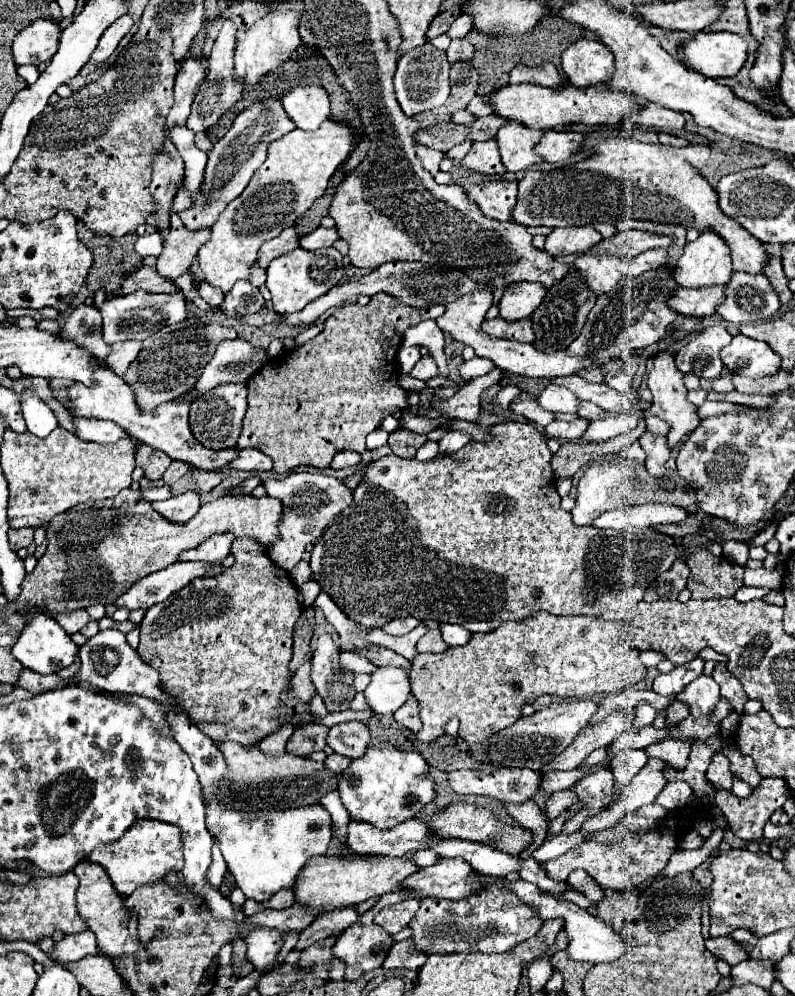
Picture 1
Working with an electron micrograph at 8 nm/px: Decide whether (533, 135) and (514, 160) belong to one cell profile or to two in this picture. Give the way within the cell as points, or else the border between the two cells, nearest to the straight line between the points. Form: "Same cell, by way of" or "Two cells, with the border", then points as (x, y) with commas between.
Same cell, by way of (527, 149)

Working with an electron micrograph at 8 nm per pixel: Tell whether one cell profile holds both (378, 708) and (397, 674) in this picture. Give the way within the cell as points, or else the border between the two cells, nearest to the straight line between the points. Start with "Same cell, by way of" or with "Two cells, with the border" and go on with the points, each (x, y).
Same cell, by way of (384, 689)

